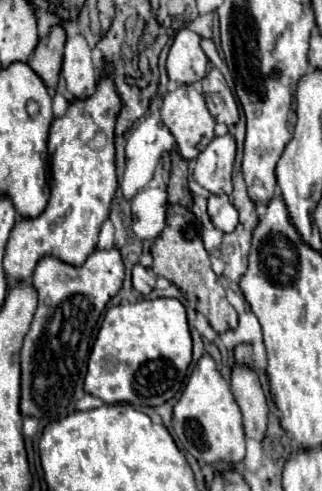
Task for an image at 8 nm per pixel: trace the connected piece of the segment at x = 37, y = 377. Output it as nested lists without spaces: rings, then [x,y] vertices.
[[[116,247],[94,249],[84,265],[74,267],[56,257],[42,257],[34,269],[32,285],[38,289],[38,309],[22,345],[22,415],[54,421],[66,415],[74,385],[88,361],[92,331],[106,303],[120,291],[124,261]]]

